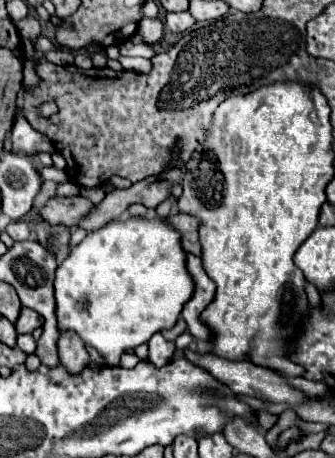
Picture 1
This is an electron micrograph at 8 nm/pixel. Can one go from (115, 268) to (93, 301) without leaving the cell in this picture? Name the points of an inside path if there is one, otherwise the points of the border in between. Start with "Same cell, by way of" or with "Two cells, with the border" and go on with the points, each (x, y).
Same cell, by way of (97, 279)

